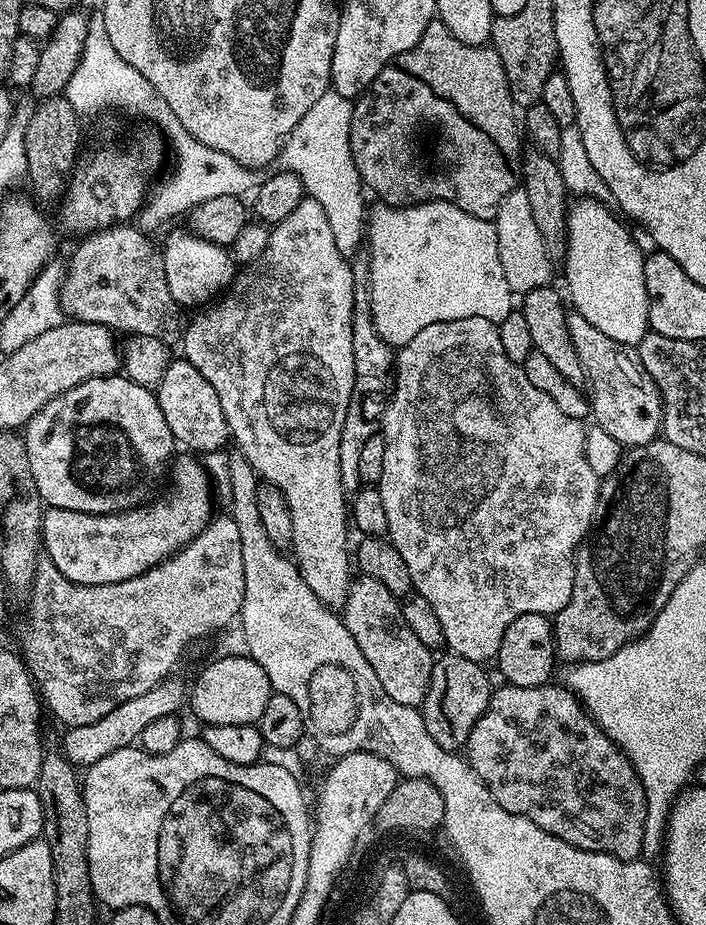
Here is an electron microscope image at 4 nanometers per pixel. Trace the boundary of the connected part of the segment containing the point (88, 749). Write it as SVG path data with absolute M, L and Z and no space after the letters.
M165 678L158 686L146 690L146 694L138 694L138 698L130 698L130 702L122 702L122 706L114 706L110 714L98 718L98 722L86 722L86 726L74 726L65 731L62 753L69 763L77 769L87 770L98 758L106 758L106 754L114 754L114 750L133 747L139 741L142 730L155 722L157 718L177 715L186 704L186 684L180 680Z

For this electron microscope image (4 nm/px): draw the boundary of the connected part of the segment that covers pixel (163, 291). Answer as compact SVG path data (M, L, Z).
M132 226L102 228L81 239L84 241L77 246L72 261L67 261L64 280L60 284L60 311L65 317L104 324L117 333L149 336L158 338L163 344L175 345L175 340L177 343L182 336L182 309L174 302L170 286L166 286L166 270L161 249L152 245L150 237L143 236L136 228L128 227Z

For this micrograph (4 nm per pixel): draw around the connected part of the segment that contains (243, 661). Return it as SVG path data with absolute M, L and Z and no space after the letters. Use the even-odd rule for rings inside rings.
M247 654L241 656L220 656L212 660L190 684L190 708L201 720L201 725L256 724L262 718L262 710L272 696L272 683L266 678L266 670L258 666Z

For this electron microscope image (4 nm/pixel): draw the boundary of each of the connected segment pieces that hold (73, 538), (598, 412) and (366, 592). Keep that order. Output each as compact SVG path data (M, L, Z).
M177 455L171 461L168 489L139 508L86 514L78 510L45 507L41 518L43 555L54 562L70 582L86 586L126 582L173 556L214 519L212 479L195 455L183 455Z
M575 310L568 312L566 330L570 330L570 342L574 342L574 350L578 350L578 362L584 367L587 387L592 387L590 416L594 423L602 426L606 434L618 438L625 449L637 448L657 439L662 432L664 407L654 378L650 378L646 366L642 366L639 351L633 345L606 338L602 330L594 330L594 326Z
M360 574L348 587L348 597L342 609L342 619L346 630L354 634L354 642L358 642L358 650L370 662L374 674L378 674L378 682L382 682L382 690L394 698L394 702L402 702L402 706L420 708L426 698L426 690L430 686L430 674L434 663L433 649L422 646L414 630L406 626L404 609L401 601L382 582L373 576Z

